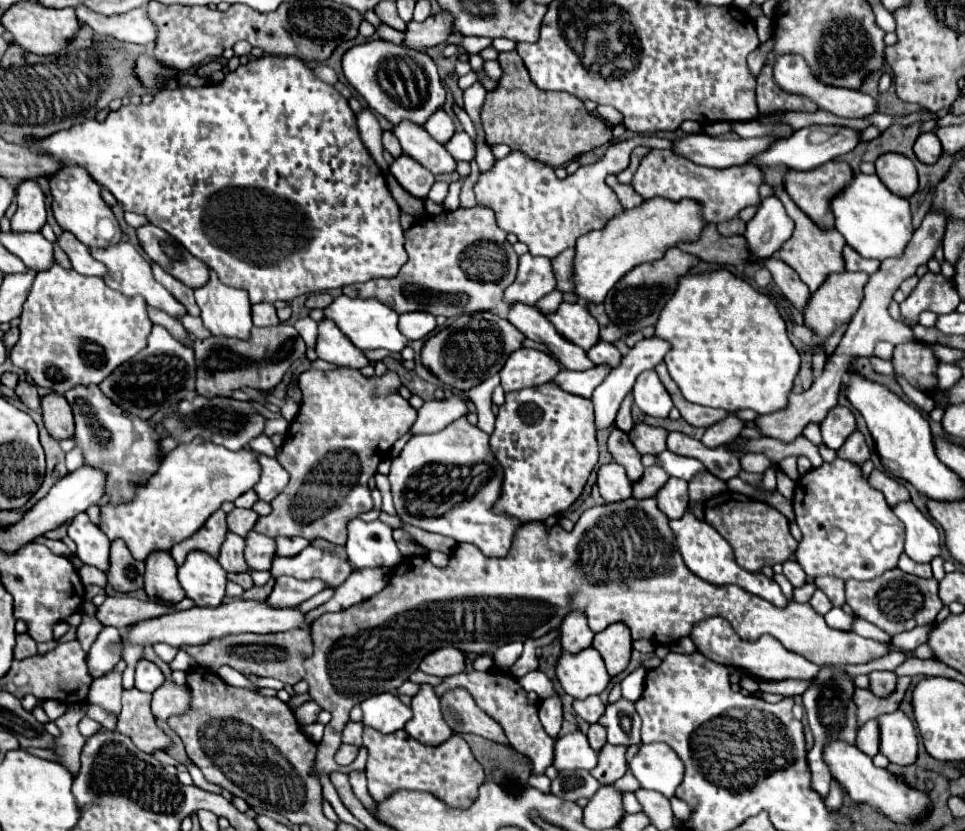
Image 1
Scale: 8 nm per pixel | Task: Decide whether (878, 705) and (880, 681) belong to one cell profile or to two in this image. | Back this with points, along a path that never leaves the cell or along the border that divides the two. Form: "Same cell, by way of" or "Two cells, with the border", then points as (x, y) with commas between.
Two cells, with the border (870, 689), (873, 694), (880, 697), (888, 696), (895, 690), (898, 677)

